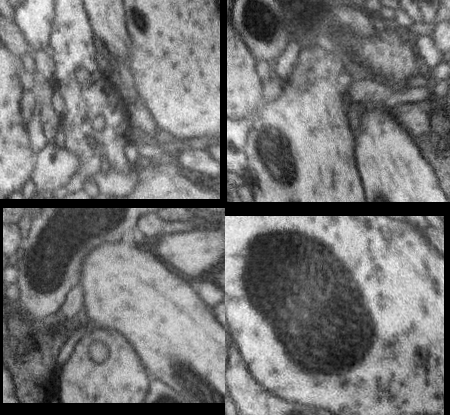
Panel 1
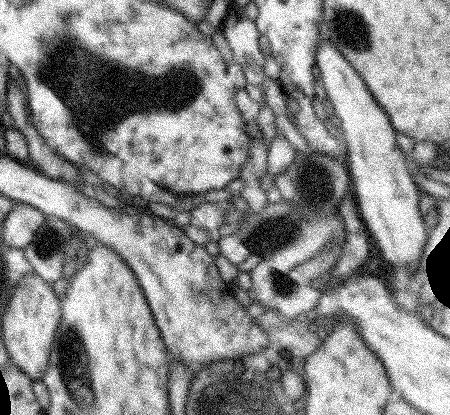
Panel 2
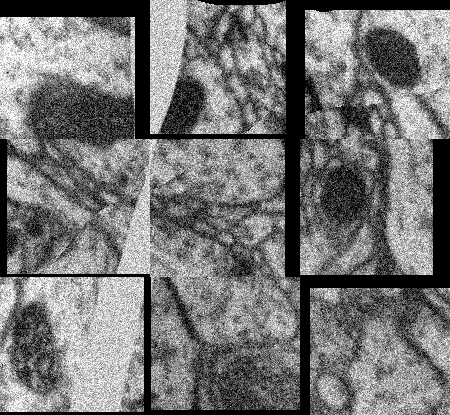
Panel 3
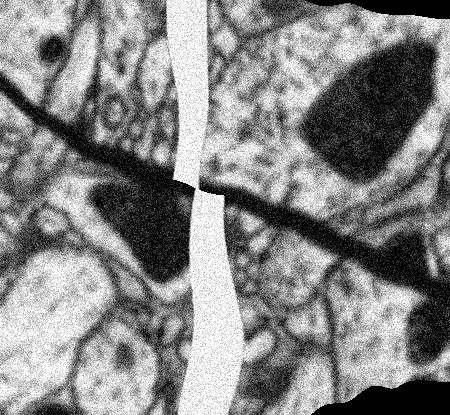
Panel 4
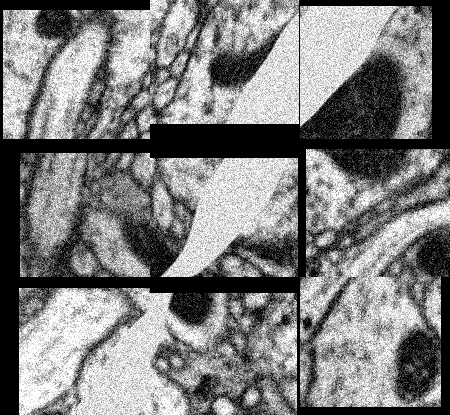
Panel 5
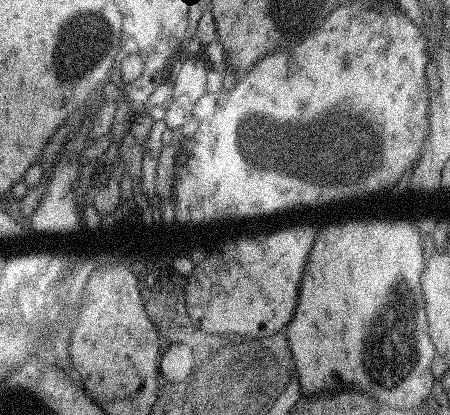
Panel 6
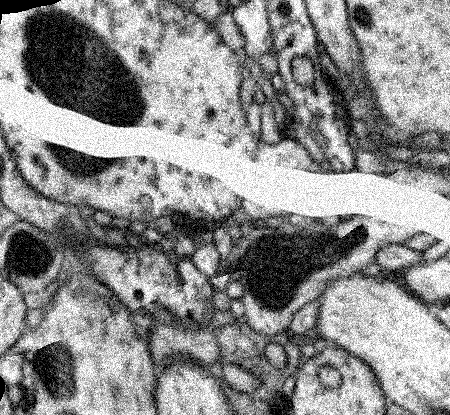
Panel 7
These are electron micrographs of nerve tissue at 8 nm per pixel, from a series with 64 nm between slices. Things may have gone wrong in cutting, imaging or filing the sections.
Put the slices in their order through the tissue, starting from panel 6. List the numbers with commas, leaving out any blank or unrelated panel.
6, 3, 2, 5, 4, 7, 1

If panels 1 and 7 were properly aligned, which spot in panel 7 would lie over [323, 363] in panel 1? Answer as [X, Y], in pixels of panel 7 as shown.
[90, 165]

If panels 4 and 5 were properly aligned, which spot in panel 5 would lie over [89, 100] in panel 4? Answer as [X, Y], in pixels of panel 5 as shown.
[99, 73]

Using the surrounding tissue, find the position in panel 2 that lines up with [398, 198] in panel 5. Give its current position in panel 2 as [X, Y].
[86, 178]

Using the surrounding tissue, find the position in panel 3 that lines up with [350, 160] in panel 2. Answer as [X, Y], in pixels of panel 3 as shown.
[382, 173]

